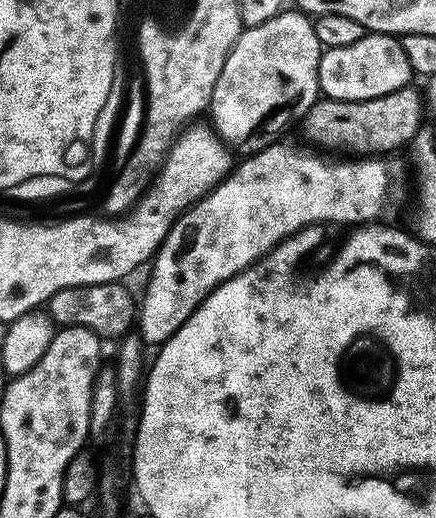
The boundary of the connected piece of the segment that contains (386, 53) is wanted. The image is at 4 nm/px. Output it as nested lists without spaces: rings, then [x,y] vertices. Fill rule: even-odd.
[[[365,33],[362,40],[354,44],[346,44],[346,48],[327,48],[320,56],[320,94],[334,100],[374,100],[378,96],[386,96],[398,88],[409,85],[413,81],[414,71],[410,60],[406,60],[406,52],[402,48],[400,38],[391,34]]]

